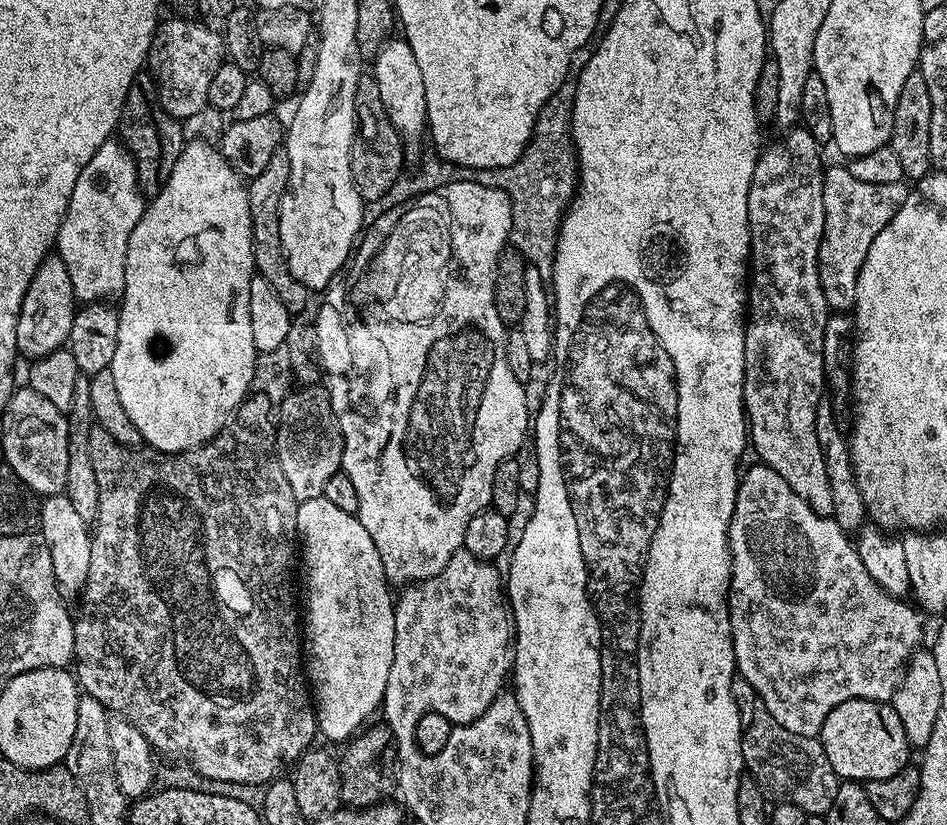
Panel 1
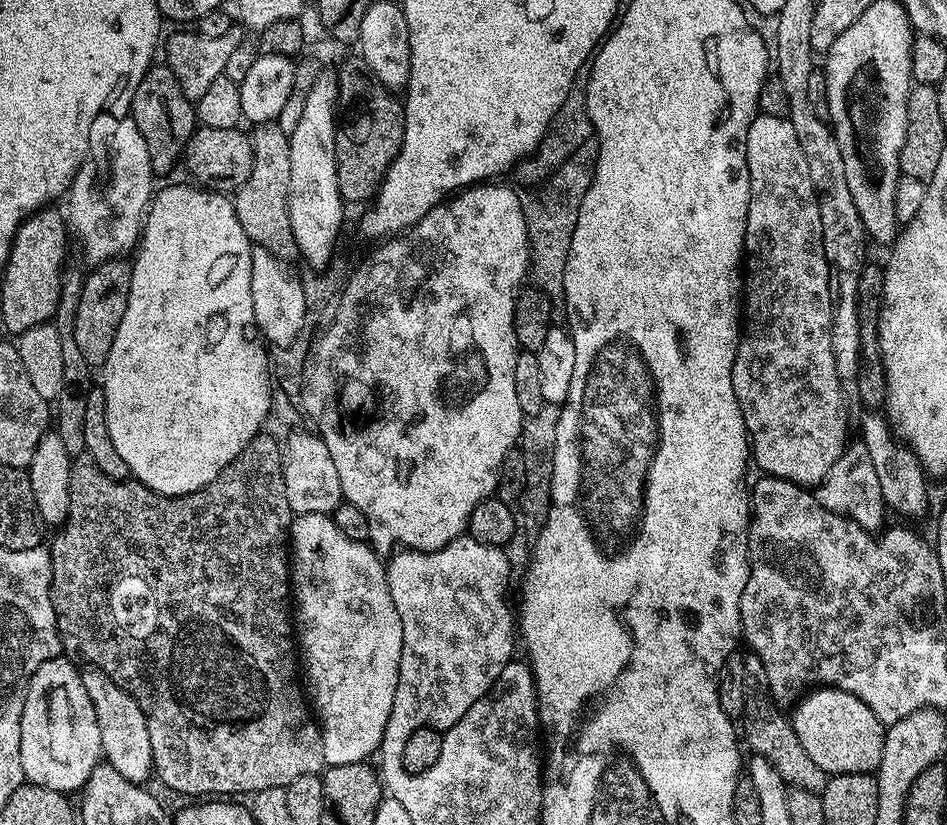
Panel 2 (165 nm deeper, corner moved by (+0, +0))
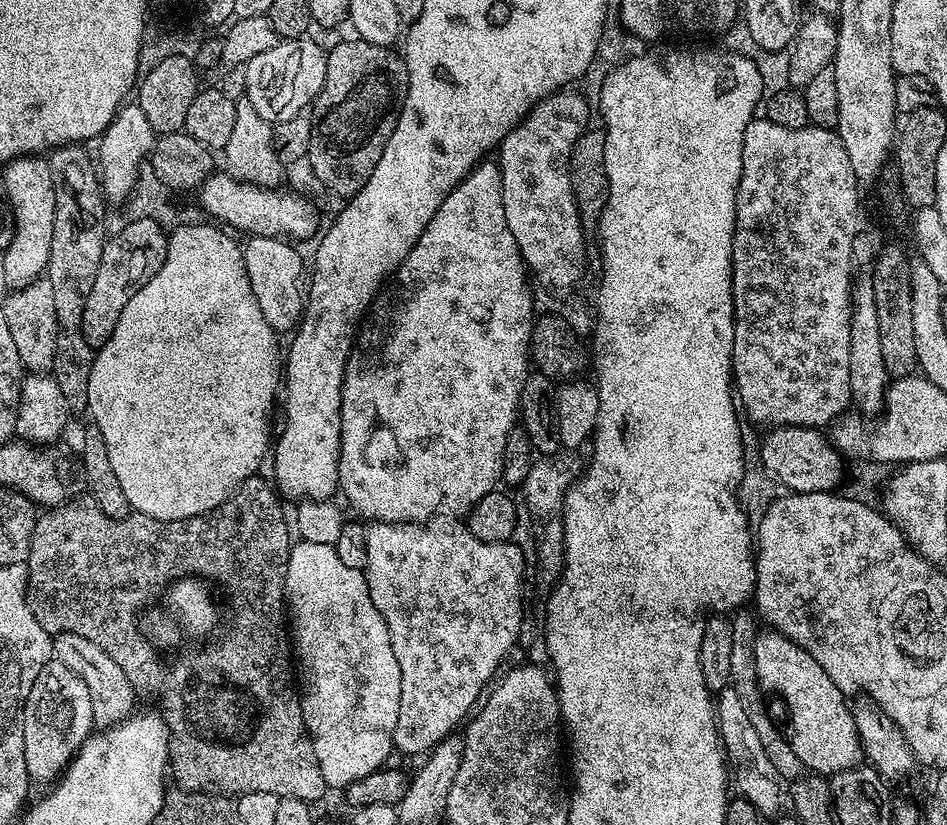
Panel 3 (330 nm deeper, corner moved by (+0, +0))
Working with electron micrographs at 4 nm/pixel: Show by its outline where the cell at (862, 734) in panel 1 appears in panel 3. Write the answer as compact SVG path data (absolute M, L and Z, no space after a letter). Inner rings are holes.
M761 631L754 646L754 666L761 689L784 699L788 707L788 724L792 727L792 749L809 773L831 778L835 772L861 763L860 735L853 709L848 709L844 701L847 700L846 694L834 686L830 674L826 674L826 670L822 670L806 650L802 650L802 646L780 632Z

